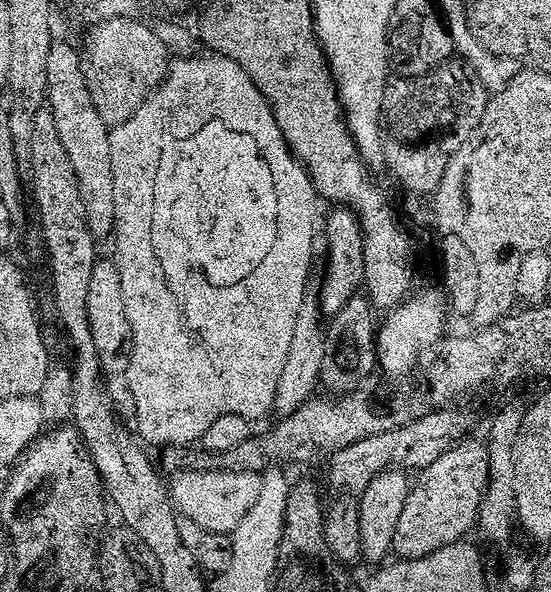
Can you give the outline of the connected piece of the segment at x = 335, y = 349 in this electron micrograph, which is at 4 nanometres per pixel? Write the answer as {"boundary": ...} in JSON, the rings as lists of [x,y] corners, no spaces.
{"boundary":[[[359,294],[334,316],[326,328],[326,357],[322,371],[321,387],[327,388],[330,394],[355,392],[371,379],[373,372],[379,371],[378,366],[378,330],[380,316],[372,303],[371,297]]]}

